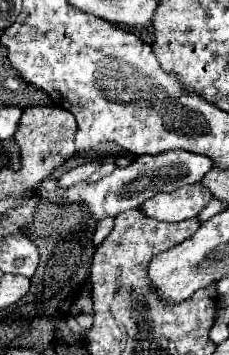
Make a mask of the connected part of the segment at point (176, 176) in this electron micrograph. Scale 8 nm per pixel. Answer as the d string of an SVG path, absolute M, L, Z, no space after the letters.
M170 151L160 155L140 155L132 161L128 167L118 167L98 183L76 183L68 189L60 189L54 179L40 183L40 193L50 203L82 203L90 209L90 215L100 221L106 215L118 215L126 209L136 209L136 205L142 205L142 201L154 197L160 191L174 191L184 185L198 183L202 175L210 169L210 161L202 155L194 153L182 153L182 151Z

